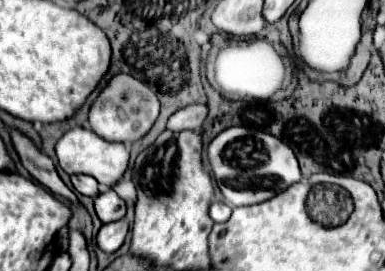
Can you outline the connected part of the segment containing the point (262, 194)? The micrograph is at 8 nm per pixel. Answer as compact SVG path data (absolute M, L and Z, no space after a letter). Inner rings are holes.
M229 127L221 131L209 145L209 161L213 177L231 207L263 203L301 179L295 153L277 137L251 127Z

